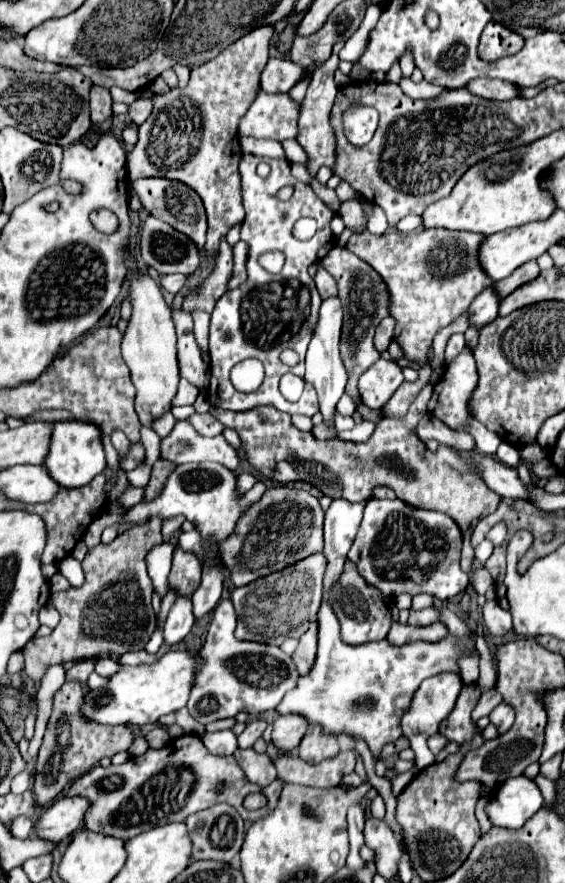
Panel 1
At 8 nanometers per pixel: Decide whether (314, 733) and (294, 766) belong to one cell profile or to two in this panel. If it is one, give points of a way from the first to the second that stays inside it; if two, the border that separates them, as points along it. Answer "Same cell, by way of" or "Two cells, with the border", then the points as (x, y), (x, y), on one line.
Two cells, with the border (295, 753), (309, 764), (318, 764), (323, 760), (332, 759), (342, 749)

